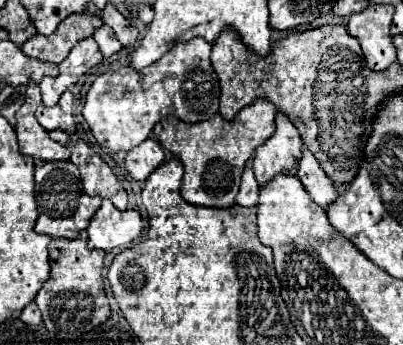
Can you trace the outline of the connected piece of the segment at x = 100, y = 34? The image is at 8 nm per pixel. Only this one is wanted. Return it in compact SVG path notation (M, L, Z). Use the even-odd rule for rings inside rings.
M102 25L102 27L96 31L94 39L96 39L96 43L98 43L98 47L100 47L100 51L102 51L104 57L110 57L110 55L114 55L114 53L118 53L118 51L122 49L120 41L116 39L114 31L112 31L108 25Z

